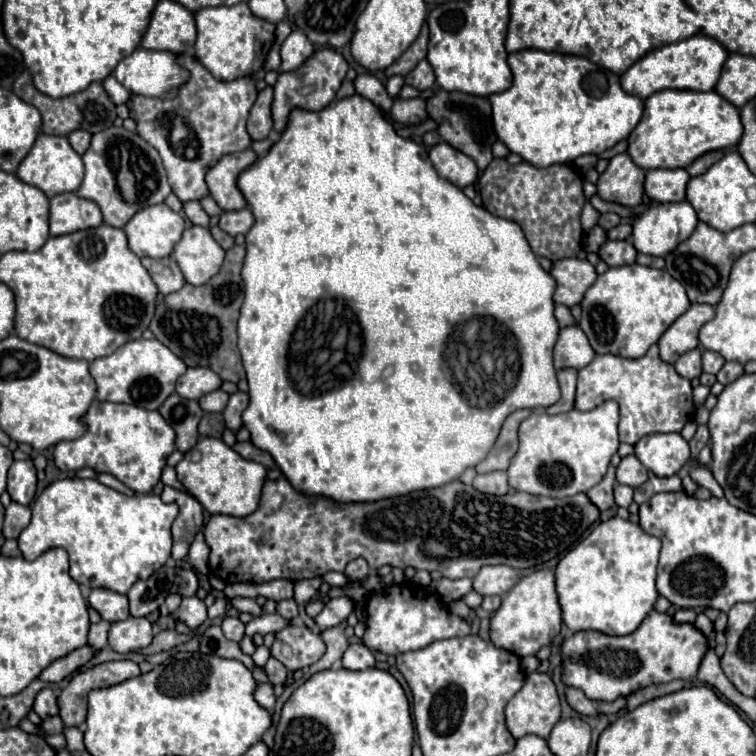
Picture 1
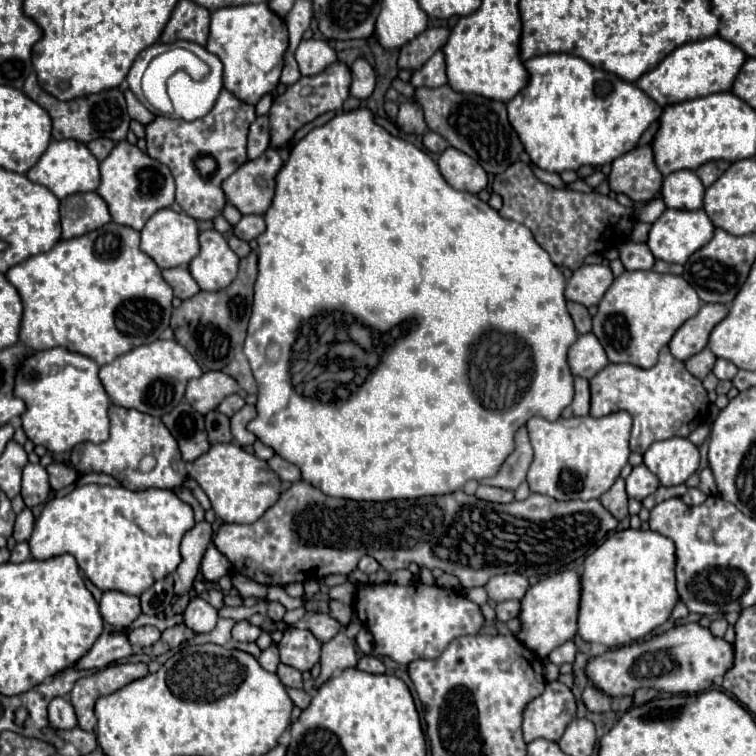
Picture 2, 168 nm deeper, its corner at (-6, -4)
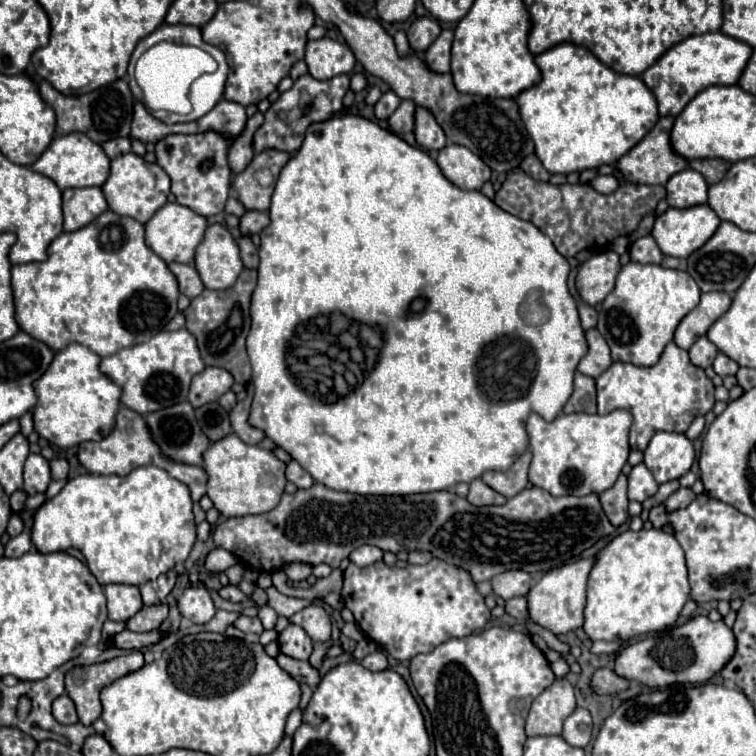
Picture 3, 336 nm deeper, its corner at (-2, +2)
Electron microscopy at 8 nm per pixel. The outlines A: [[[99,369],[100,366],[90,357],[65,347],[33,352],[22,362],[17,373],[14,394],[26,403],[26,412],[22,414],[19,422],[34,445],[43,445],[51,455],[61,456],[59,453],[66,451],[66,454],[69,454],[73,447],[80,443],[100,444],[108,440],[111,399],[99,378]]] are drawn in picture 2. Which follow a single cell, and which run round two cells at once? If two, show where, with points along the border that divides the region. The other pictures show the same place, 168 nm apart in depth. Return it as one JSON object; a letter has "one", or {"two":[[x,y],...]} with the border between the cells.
{"A":"one"}

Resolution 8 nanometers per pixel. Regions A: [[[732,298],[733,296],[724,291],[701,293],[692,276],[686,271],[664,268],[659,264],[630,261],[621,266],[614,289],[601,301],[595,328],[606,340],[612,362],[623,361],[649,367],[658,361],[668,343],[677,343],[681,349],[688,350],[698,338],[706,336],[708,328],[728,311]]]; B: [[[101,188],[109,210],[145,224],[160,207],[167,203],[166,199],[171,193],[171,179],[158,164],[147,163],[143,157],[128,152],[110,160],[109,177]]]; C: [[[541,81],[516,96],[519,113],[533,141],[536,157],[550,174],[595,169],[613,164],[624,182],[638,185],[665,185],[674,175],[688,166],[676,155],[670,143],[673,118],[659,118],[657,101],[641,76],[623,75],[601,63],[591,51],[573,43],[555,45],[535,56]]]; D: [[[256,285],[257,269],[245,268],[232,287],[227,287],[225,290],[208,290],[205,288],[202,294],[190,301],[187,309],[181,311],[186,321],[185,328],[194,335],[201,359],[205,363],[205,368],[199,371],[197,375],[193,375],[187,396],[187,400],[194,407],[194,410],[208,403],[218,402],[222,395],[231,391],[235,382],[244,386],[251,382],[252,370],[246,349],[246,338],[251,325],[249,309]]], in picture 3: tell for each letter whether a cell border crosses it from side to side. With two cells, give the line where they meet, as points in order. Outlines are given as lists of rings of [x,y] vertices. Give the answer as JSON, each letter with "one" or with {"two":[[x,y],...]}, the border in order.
{"A":{"two":[[701,293],[697,303],[676,325],[672,338],[673,341]]},"B":"one","C":{"two":[[659,118],[643,137],[614,165]]},"D":{"two":[[205,366],[220,366],[235,381]]}}

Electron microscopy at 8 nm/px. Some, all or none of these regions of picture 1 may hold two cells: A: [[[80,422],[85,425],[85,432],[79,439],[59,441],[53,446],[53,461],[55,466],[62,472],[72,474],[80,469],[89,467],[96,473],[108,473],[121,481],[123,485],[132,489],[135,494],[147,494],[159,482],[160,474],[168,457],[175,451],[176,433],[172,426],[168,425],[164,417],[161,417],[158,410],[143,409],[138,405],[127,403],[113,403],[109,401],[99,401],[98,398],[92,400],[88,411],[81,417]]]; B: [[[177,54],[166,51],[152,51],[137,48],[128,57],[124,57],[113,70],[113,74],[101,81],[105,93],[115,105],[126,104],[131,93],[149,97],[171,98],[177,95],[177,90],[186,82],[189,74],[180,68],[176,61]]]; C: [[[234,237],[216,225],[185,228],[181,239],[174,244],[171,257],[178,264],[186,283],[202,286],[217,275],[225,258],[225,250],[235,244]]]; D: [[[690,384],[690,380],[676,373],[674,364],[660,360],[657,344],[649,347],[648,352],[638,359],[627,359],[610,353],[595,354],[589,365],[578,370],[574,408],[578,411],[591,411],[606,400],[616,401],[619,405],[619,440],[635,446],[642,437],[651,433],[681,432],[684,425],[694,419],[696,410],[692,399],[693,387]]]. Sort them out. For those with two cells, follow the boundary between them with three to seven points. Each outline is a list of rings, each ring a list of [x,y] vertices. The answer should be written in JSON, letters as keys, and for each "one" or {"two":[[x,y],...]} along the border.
{"A":"one","B":{"two":[[113,74],[121,83],[131,92]]},"C":{"two":[[209,228],[211,236],[224,250]]},"D":"one"}

